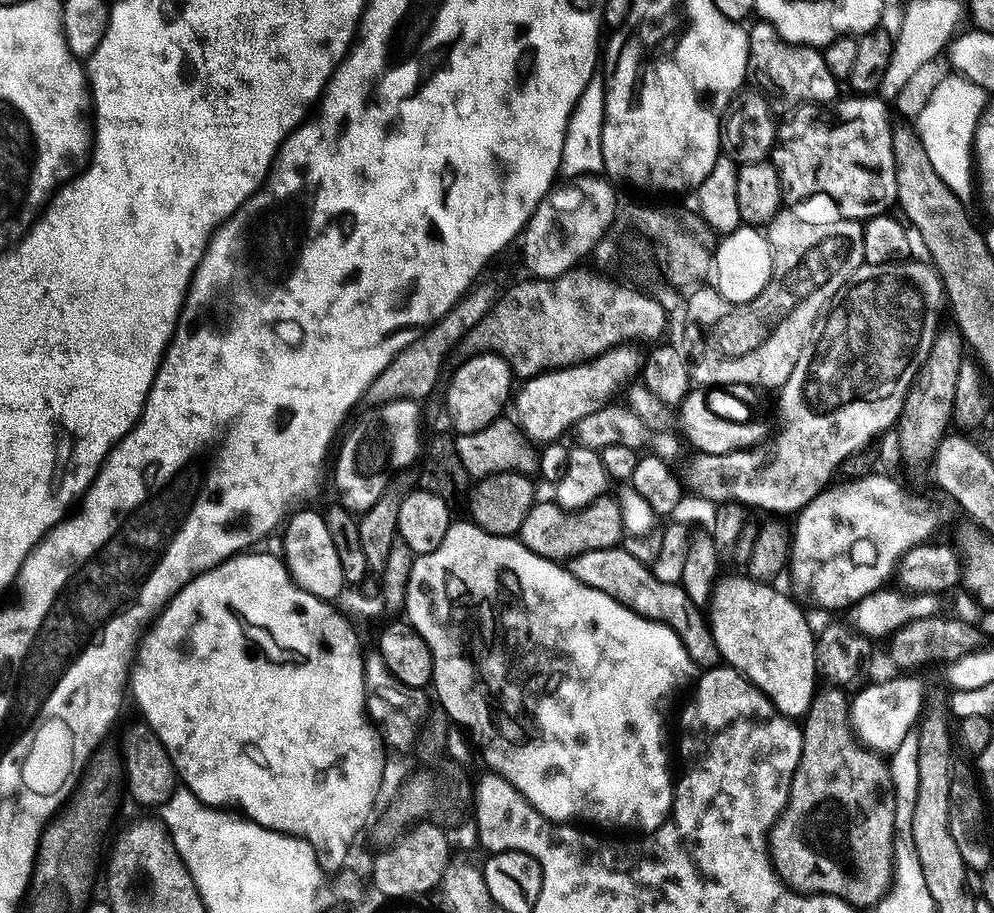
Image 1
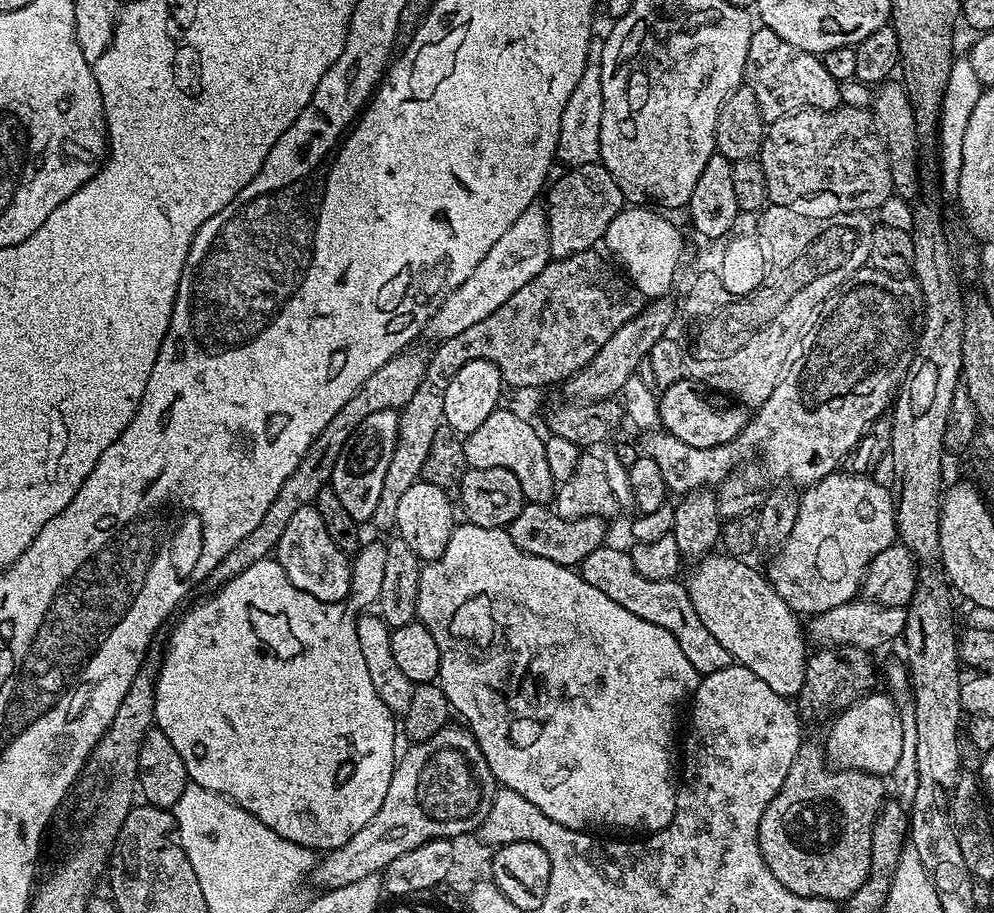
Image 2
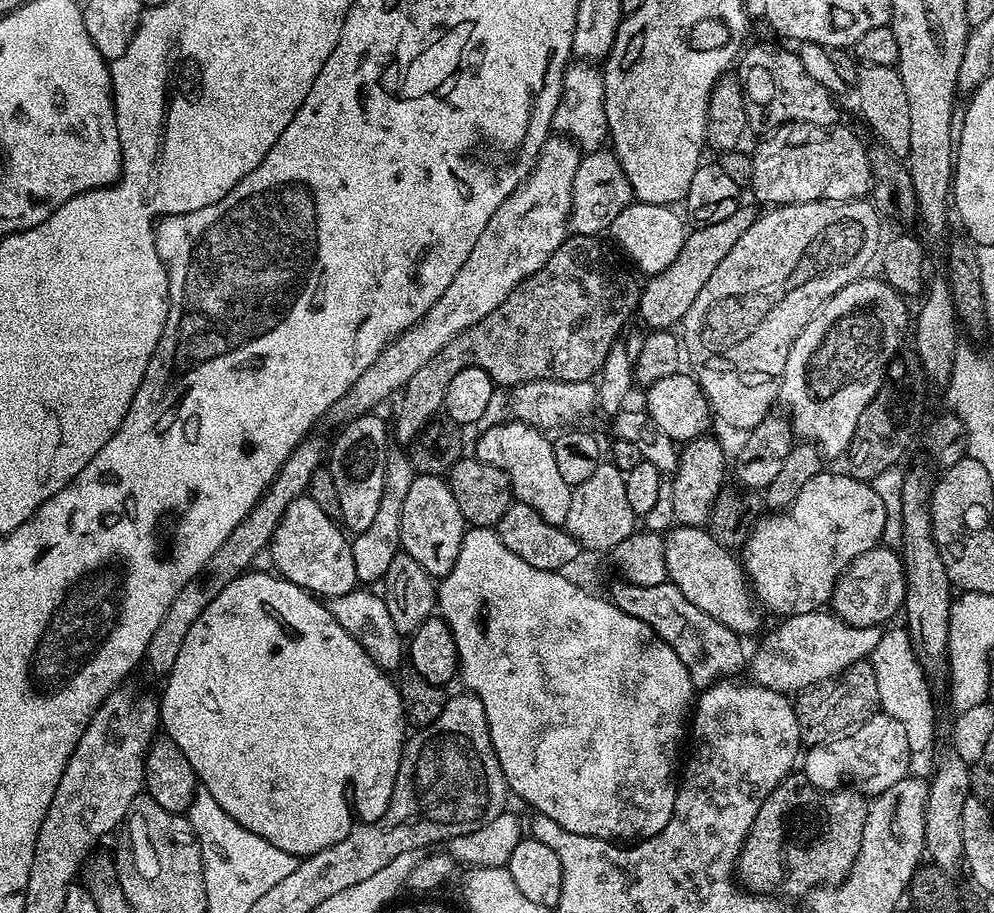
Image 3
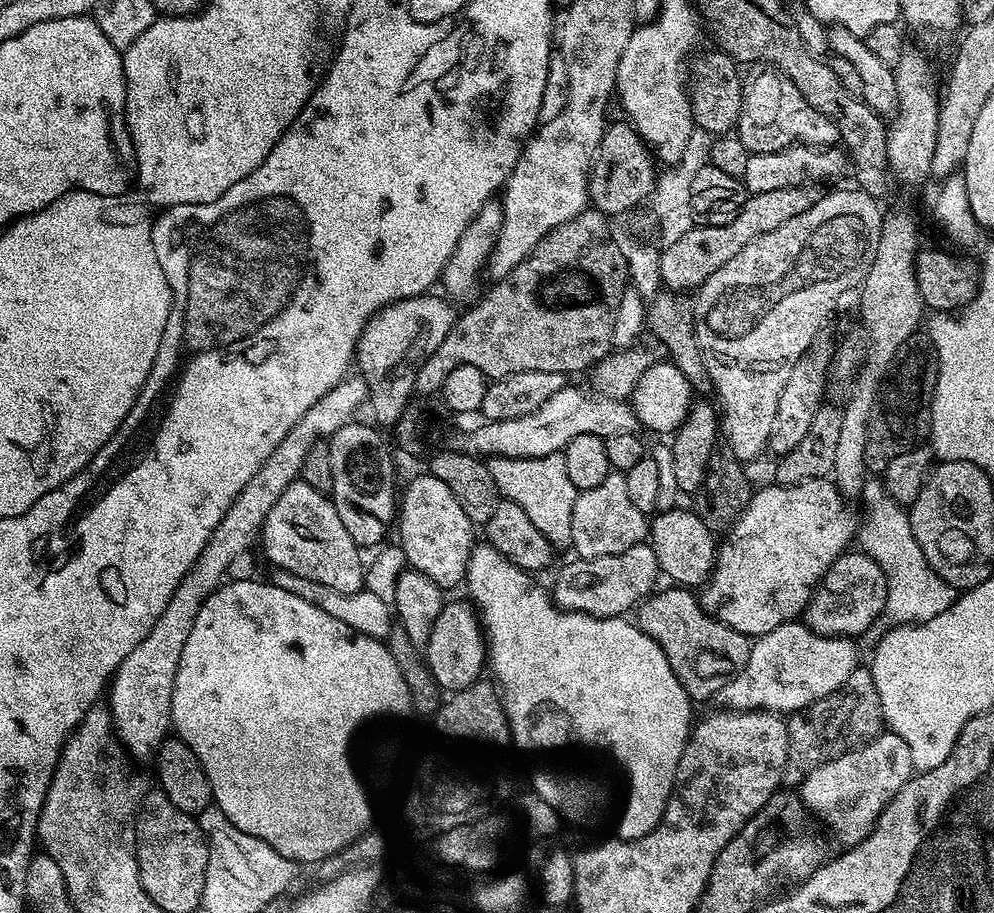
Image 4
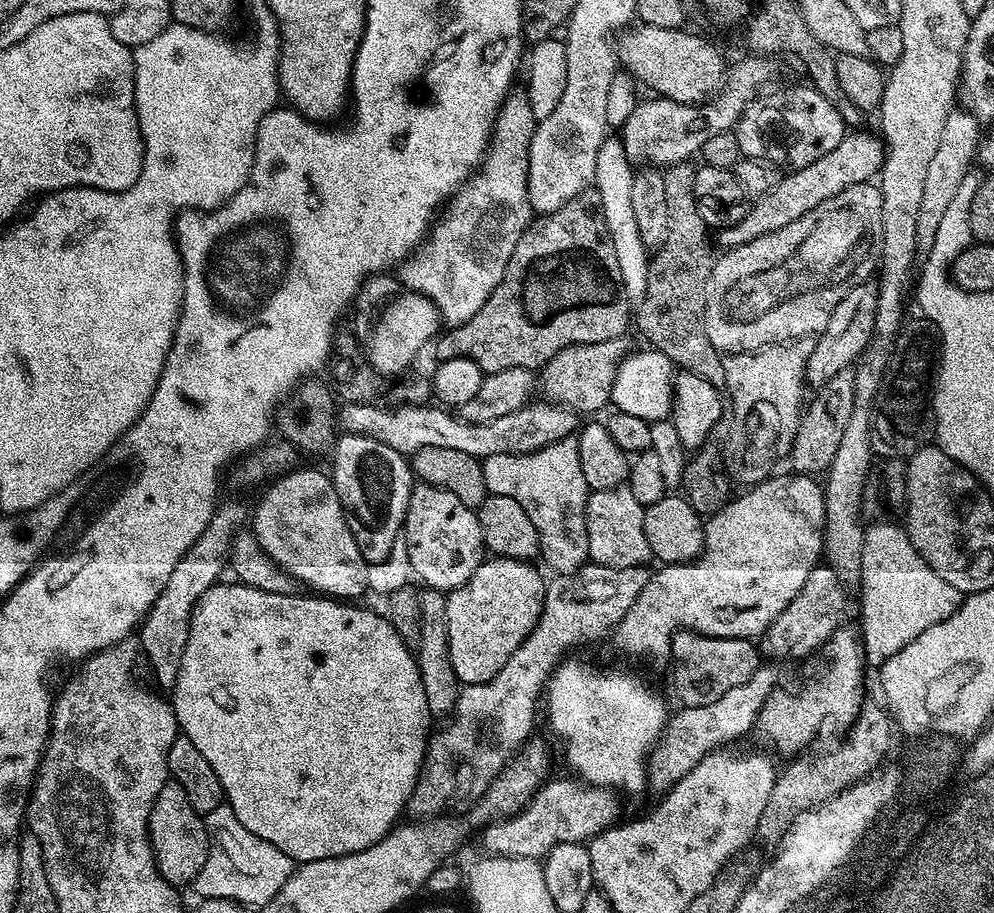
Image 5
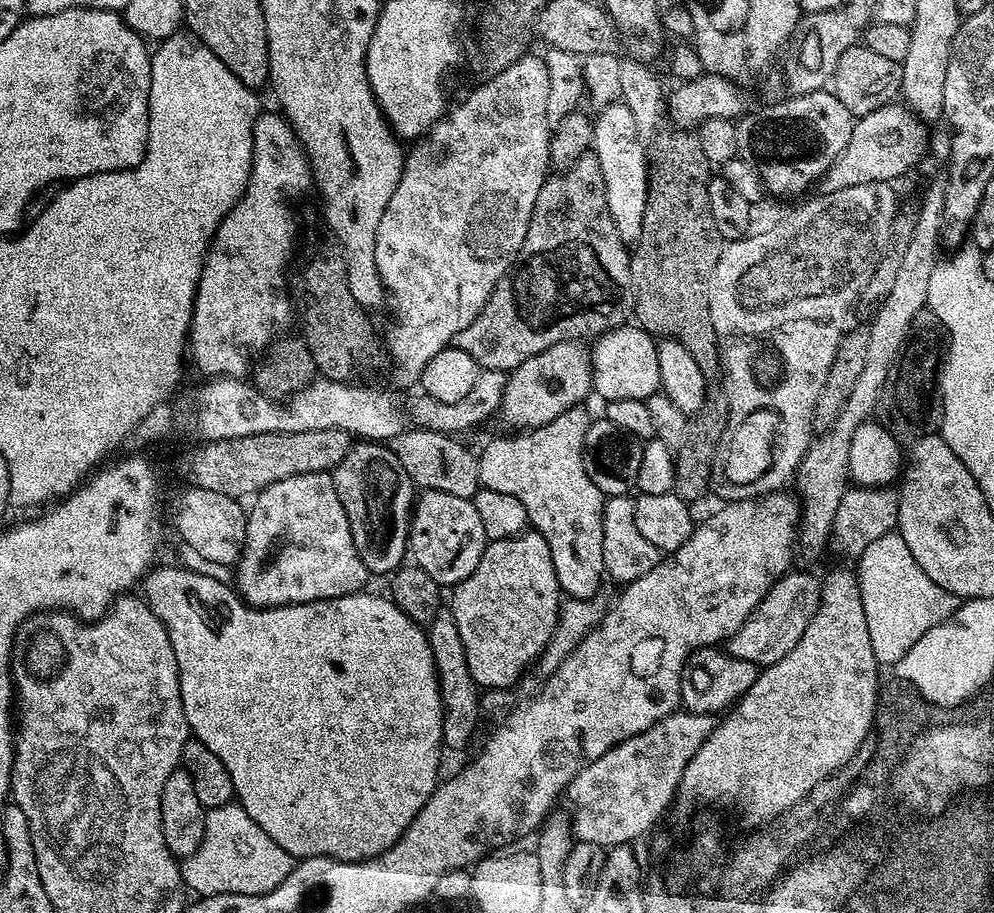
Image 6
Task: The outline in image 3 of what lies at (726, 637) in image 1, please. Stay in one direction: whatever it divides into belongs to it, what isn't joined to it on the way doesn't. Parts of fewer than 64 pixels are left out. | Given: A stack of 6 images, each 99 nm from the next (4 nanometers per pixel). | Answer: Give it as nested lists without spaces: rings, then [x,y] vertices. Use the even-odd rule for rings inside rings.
[[[685,524],[673,526],[663,539],[667,579],[678,586],[678,590],[682,590],[686,602],[694,602],[698,610],[710,614],[710,618],[722,622],[722,626],[736,632],[741,638],[748,638],[751,632],[759,630],[761,609],[750,591],[743,563],[737,557],[735,560],[732,557],[735,555],[719,544],[707,527],[695,528]]]

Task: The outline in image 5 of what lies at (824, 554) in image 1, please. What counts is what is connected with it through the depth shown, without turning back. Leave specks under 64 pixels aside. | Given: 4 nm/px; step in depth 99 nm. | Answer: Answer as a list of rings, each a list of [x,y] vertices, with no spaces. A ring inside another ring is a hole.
[[[773,474],[741,491],[741,496],[733,495],[723,508],[704,520],[704,550],[695,560],[665,564],[649,575],[634,606],[615,626],[616,648],[622,655],[667,665],[672,655],[672,635],[681,630],[739,640],[763,636],[774,618],[790,606],[824,554],[826,506],[821,481],[808,474],[787,475]]]

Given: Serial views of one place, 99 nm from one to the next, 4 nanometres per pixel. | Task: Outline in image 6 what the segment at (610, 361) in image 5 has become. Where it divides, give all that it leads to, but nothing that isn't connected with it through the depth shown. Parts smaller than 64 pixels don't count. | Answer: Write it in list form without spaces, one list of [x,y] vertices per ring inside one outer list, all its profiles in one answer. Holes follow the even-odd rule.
[[[562,340],[538,354],[534,354],[534,358],[526,358],[526,362],[522,362],[522,366],[513,368],[508,373],[508,385],[502,394],[498,416],[499,419],[504,419],[512,427],[509,429],[531,430],[541,428],[546,422],[558,418],[558,414],[585,403],[583,400],[587,398],[588,392],[590,396],[593,391],[592,357],[589,349],[583,348],[582,345],[583,343],[575,340]]]

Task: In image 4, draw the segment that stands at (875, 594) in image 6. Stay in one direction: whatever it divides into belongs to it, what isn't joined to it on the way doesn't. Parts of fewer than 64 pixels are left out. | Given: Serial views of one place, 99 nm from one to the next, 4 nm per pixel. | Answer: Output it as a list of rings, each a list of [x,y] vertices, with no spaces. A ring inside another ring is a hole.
[[[865,479],[863,499],[868,499],[868,510],[858,526],[858,548],[865,552],[886,574],[886,606],[884,616],[889,625],[921,624],[946,610],[956,599],[958,592],[951,584],[942,579],[926,562],[926,554],[922,554],[922,546],[918,546],[918,538],[914,538],[914,530],[910,526],[909,509],[899,504],[888,495],[879,479]]]

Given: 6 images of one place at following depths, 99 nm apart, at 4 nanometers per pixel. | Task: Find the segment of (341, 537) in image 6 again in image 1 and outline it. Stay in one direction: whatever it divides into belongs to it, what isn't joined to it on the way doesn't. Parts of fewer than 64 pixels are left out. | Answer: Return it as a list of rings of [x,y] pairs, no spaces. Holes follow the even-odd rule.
[[[304,508],[301,512],[293,511],[287,517],[283,525],[284,552],[282,559],[288,567],[288,572],[302,590],[314,594],[318,598],[332,602],[337,599],[341,591],[346,588],[342,578],[342,565],[338,559],[338,553],[334,547],[334,541],[330,539],[330,529],[326,527],[323,511],[315,512],[312,508]]]

